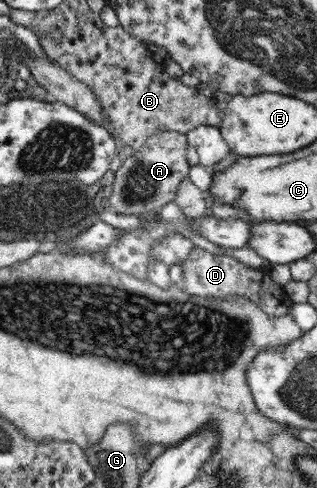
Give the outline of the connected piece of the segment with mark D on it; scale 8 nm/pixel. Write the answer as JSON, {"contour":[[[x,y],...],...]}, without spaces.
{"contour":[[[194,247],[193,252],[180,264],[183,269],[180,286],[191,295],[203,298],[224,298],[225,300],[231,296],[242,296],[248,298],[269,316],[277,318],[289,311],[291,302],[285,295],[284,287],[271,280],[269,266],[252,268],[232,256],[213,255],[199,247]]]}

